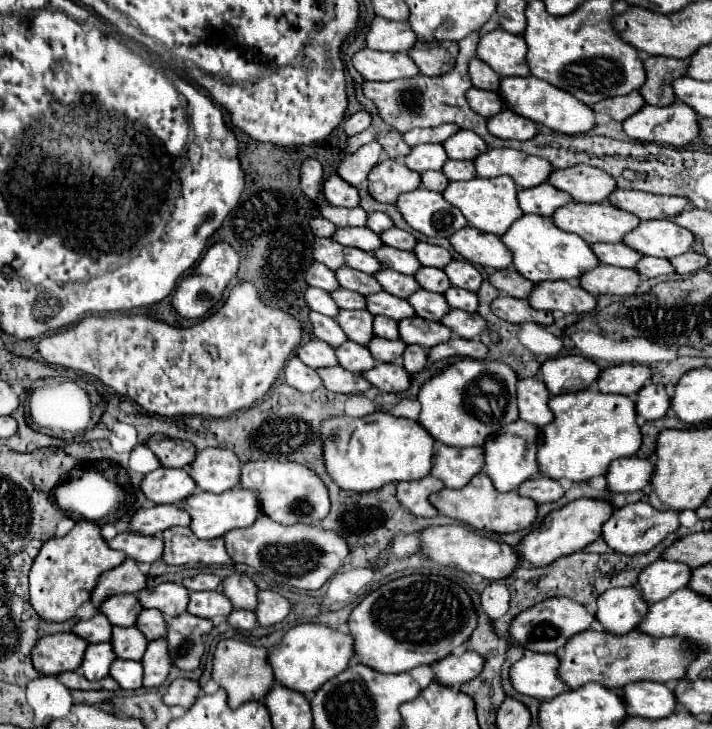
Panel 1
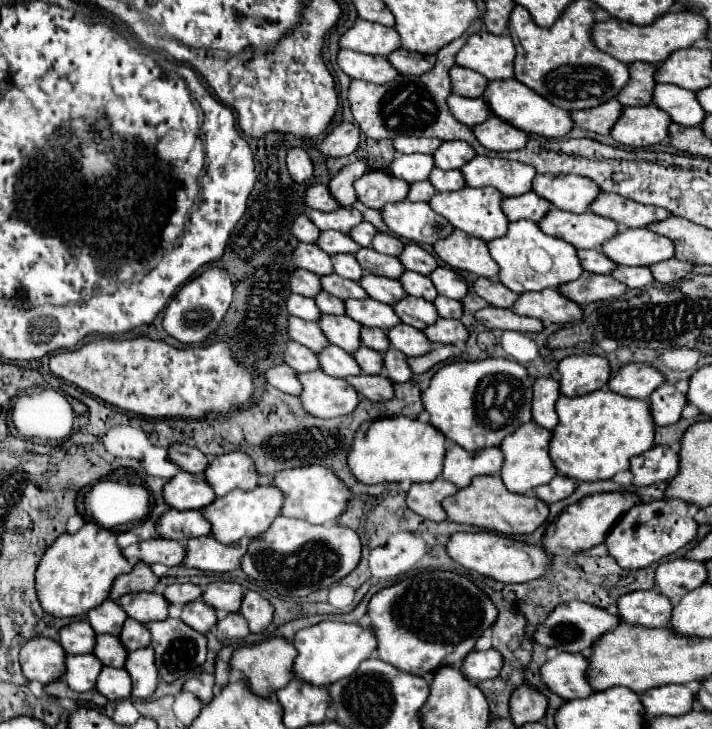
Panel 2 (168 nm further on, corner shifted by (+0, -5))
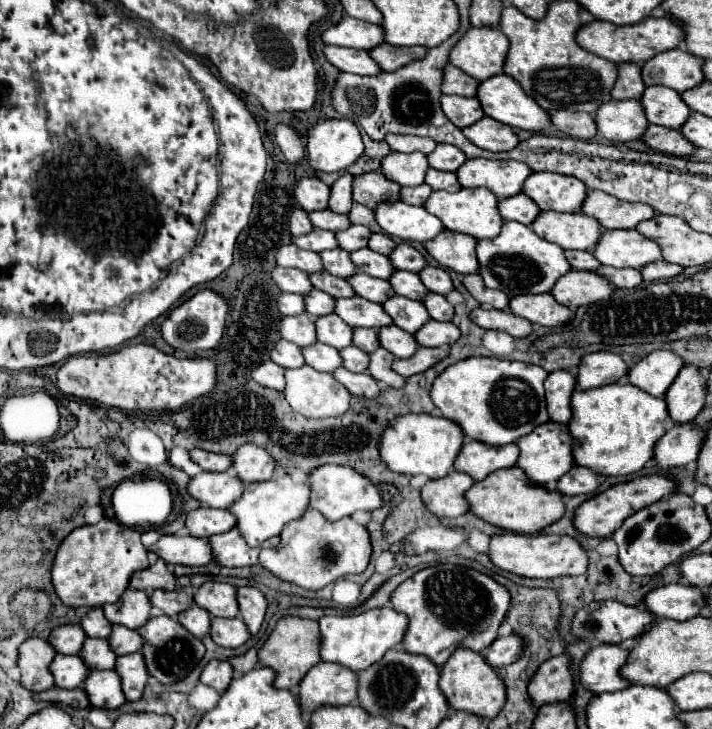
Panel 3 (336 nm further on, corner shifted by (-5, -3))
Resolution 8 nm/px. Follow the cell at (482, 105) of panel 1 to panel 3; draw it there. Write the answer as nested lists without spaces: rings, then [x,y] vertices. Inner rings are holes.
[[[443,95],[441,107],[443,107],[445,115],[459,129],[469,127],[469,125],[473,125],[473,123],[477,123],[479,119],[485,117],[479,99],[467,99],[467,97],[459,97],[459,95]]]

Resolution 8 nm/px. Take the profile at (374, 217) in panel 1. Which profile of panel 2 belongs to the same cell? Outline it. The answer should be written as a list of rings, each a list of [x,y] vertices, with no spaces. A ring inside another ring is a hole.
[[[362,221],[362,223],[356,225],[348,235],[350,235],[352,241],[356,241],[360,247],[370,247],[370,243],[372,243],[372,239],[374,239],[374,235],[376,235],[376,229],[374,229],[370,223]]]

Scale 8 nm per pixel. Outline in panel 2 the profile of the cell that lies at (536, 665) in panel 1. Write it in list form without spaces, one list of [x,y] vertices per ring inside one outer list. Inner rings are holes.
[[[562,653],[542,665],[542,681],[564,701],[588,697],[594,693],[586,679],[588,665],[590,661],[580,653]]]

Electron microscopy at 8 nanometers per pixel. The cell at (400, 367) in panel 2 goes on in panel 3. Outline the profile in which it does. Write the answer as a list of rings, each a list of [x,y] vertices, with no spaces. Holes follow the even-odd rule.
[[[379,347],[377,351],[373,351],[373,353],[371,353],[369,373],[371,373],[377,381],[381,381],[381,383],[387,383],[389,387],[401,389],[401,387],[405,385],[405,381],[407,381],[407,379],[405,379],[405,377],[401,377],[399,373],[395,373],[395,371],[391,369],[393,361],[395,361],[393,353],[389,353],[387,349]]]

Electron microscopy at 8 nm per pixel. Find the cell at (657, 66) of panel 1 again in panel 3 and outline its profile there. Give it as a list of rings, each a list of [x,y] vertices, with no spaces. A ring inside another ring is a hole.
[[[635,63],[619,65],[619,77],[613,87],[613,99],[641,99],[645,83],[641,77],[641,67]]]

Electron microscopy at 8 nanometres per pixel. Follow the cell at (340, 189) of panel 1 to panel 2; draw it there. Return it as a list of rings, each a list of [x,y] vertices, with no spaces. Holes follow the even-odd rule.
[[[320,183],[310,185],[310,187],[306,189],[304,201],[306,201],[306,205],[308,205],[310,209],[318,209],[318,211],[334,211],[334,209],[340,209],[338,201],[330,195],[328,187],[326,187],[326,185],[320,185]]]

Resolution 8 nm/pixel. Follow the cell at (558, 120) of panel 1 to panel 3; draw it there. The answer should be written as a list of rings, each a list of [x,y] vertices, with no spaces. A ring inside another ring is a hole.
[[[495,75],[479,83],[477,99],[487,117],[505,123],[513,129],[527,129],[533,133],[543,131],[551,119],[545,109],[529,97],[513,77]]]

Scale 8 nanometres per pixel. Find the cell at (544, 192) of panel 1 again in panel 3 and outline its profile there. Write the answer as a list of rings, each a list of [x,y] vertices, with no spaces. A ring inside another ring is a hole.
[[[519,193],[513,197],[501,199],[499,213],[505,221],[519,221],[519,223],[531,225],[541,213],[541,209],[537,209],[537,203],[531,197],[527,197],[525,193]]]

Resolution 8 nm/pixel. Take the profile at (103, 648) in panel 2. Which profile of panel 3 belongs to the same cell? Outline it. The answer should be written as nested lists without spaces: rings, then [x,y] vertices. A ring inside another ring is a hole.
[[[87,639],[81,653],[89,669],[115,669],[117,655],[107,639]]]

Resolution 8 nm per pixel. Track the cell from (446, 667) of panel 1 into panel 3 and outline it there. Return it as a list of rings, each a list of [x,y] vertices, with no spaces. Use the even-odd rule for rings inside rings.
[[[517,635],[495,639],[493,645],[485,653],[487,665],[491,665],[497,671],[497,669],[517,661],[517,657],[521,655],[521,645],[523,645],[523,641]]]

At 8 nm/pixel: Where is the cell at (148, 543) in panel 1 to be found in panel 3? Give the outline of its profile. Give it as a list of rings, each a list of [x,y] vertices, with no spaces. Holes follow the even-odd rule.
[[[161,535],[159,541],[149,547],[149,551],[173,565],[207,565],[213,561],[207,539],[197,539],[191,535]]]

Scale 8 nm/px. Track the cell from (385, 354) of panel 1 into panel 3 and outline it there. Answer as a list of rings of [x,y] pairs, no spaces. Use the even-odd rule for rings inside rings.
[[[357,347],[341,349],[341,357],[343,357],[343,367],[353,373],[365,373],[369,369],[369,353]]]

